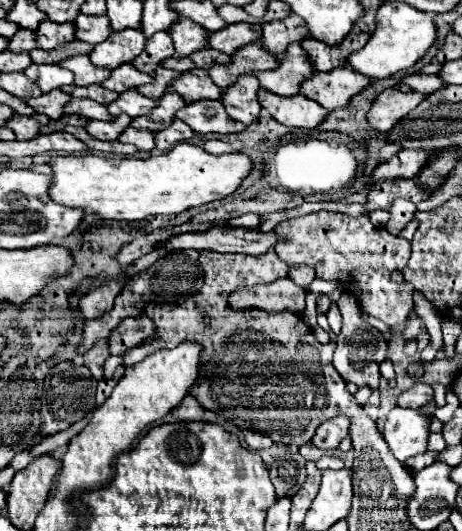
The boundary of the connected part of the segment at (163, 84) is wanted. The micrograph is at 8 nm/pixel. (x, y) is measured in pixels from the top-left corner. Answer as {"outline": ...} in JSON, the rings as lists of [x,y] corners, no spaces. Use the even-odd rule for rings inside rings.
{"outline":[[[161,66],[161,70],[157,70],[157,74],[155,74],[153,84],[141,86],[141,94],[145,94],[147,98],[153,98],[153,100],[159,100],[165,92],[169,92],[171,82],[177,80],[179,76],[181,76],[181,72],[177,72],[177,70],[167,70],[167,68]]]}

